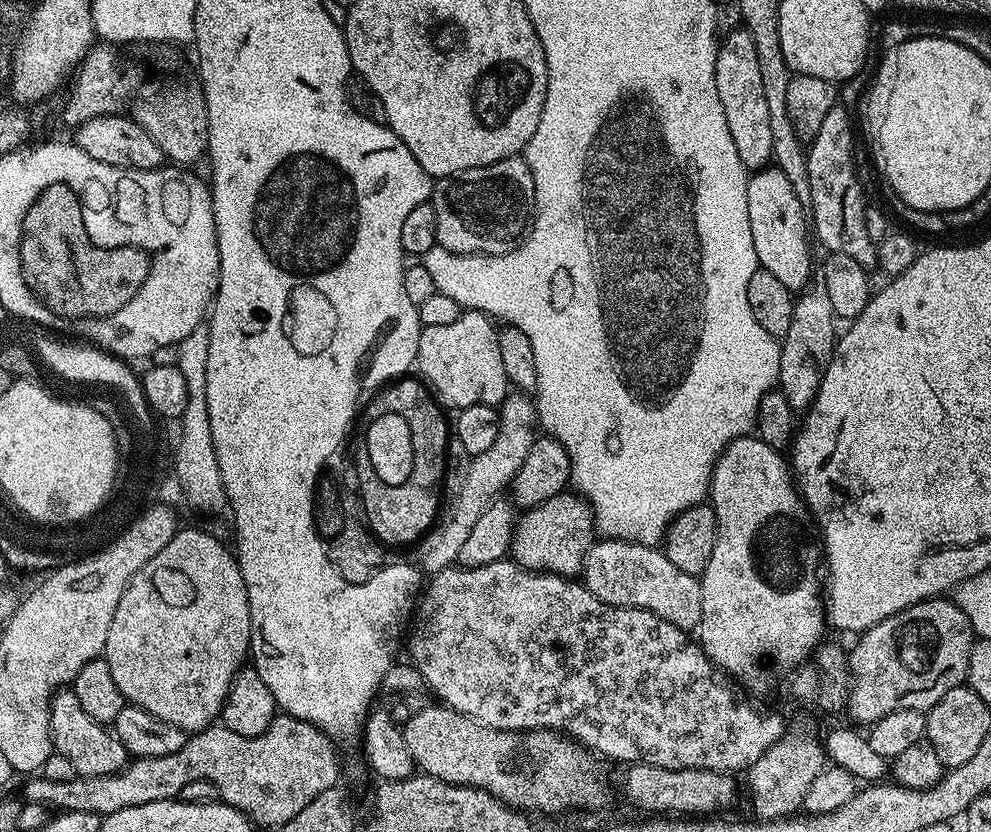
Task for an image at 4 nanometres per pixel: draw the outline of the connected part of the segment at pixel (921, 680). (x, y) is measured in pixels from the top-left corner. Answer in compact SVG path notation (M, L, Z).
M933 598L912 604L906 610L878 622L873 628L859 633L857 642L848 652L850 687L846 716L860 726L870 726L894 710L918 710L927 713L941 700L946 690L961 687L967 681L974 633L970 618L948 598Z

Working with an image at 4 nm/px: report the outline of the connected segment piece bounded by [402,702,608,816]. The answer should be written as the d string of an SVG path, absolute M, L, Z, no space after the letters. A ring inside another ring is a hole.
M432 702L429 708L420 708L408 721L403 721L402 731L413 765L423 775L433 776L447 784L481 788L506 802L506 806L518 808L521 812L556 816L571 808L600 808L608 800L608 784L600 777L601 761L589 749L570 742L567 735L553 732L551 728L539 728L537 732L507 732L480 724L466 714Z

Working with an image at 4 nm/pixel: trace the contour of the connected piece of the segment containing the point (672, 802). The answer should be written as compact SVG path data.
M629 764L624 772L624 796L644 814L712 814L715 808L728 808L736 800L736 784L727 772L714 770L666 770L662 766Z

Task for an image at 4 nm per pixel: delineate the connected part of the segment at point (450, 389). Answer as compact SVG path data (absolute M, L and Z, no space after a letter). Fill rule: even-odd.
M475 310L461 311L460 316L446 326L421 327L416 364L418 369L420 368L419 375L438 397L441 405L459 410L475 404L499 406L504 403L504 397L509 395L510 385L506 378L506 370L502 370L502 354L498 351L497 331L497 325L485 313Z

